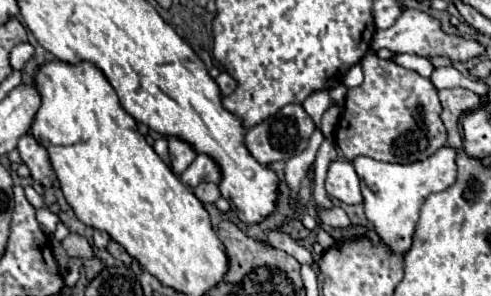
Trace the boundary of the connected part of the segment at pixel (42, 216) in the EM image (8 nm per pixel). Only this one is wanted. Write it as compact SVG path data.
M47 207L37 209L37 221L39 221L39 227L41 227L45 233L53 233L55 227L57 227L57 215L51 213Z

